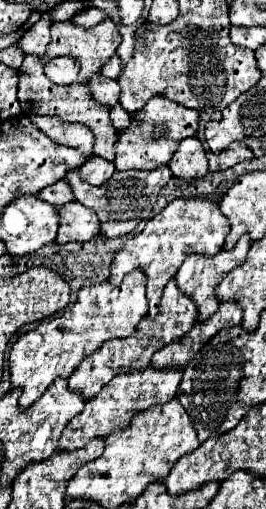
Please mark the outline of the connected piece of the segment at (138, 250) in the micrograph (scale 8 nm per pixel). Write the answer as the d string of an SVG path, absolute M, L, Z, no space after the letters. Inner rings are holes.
M175 199L161 213L157 213L151 221L147 221L145 229L131 237L113 257L111 263L111 285L121 285L123 277L133 269L141 269L147 277L147 301L149 311L147 317L155 317L159 313L159 301L169 279L175 277L181 263L191 253L213 257L221 251L223 241L229 233L229 221L219 211L217 203L207 199Z

